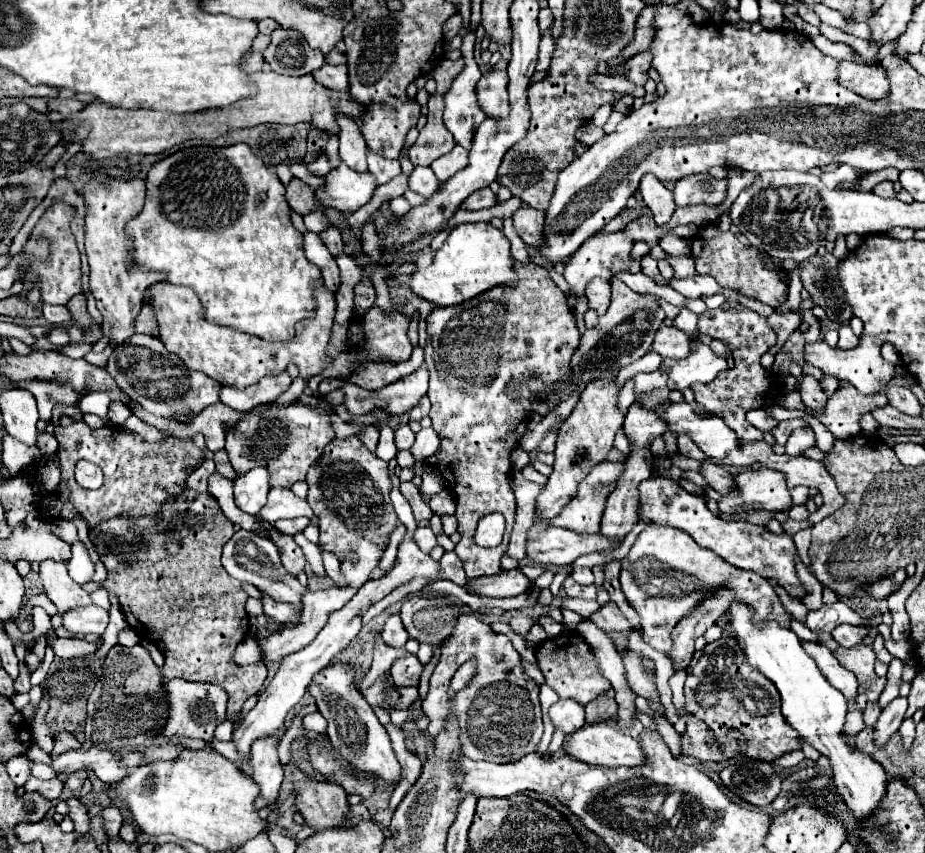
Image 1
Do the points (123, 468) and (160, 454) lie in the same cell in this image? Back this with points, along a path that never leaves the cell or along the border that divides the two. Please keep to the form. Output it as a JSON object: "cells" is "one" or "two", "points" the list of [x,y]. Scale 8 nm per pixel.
{"cells":"one","points":[[143,462]]}

